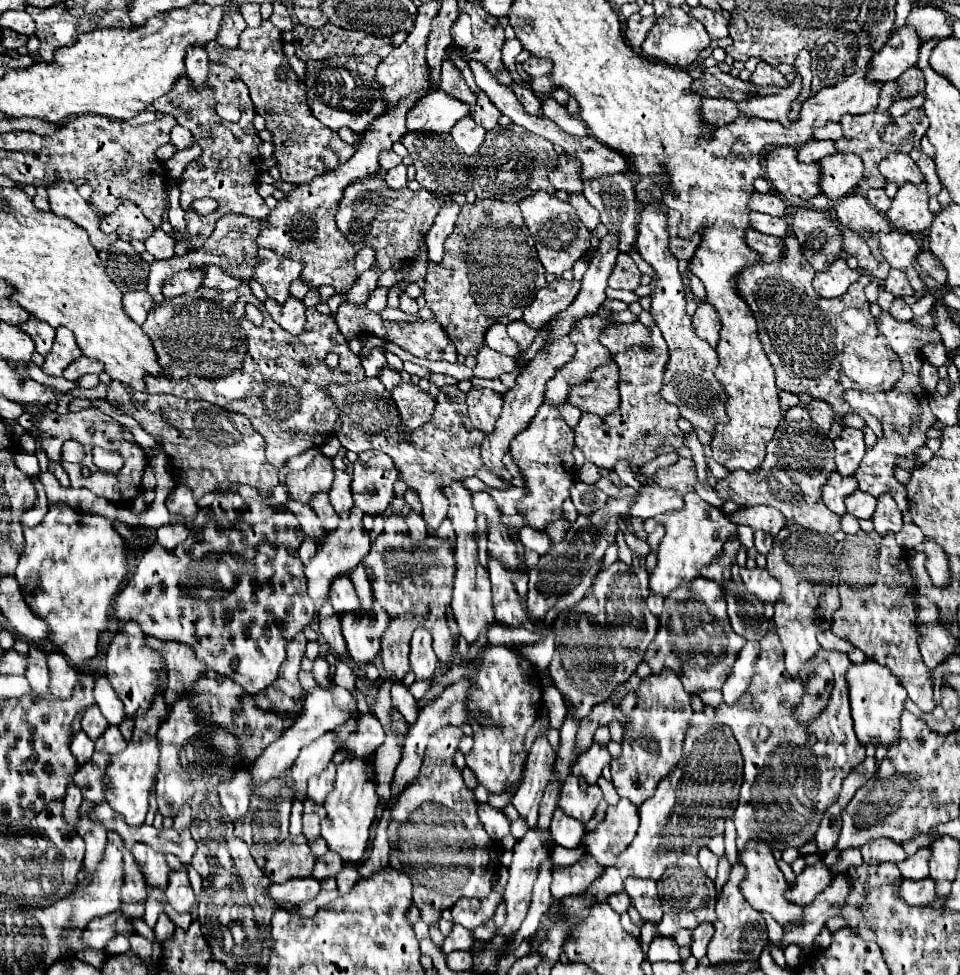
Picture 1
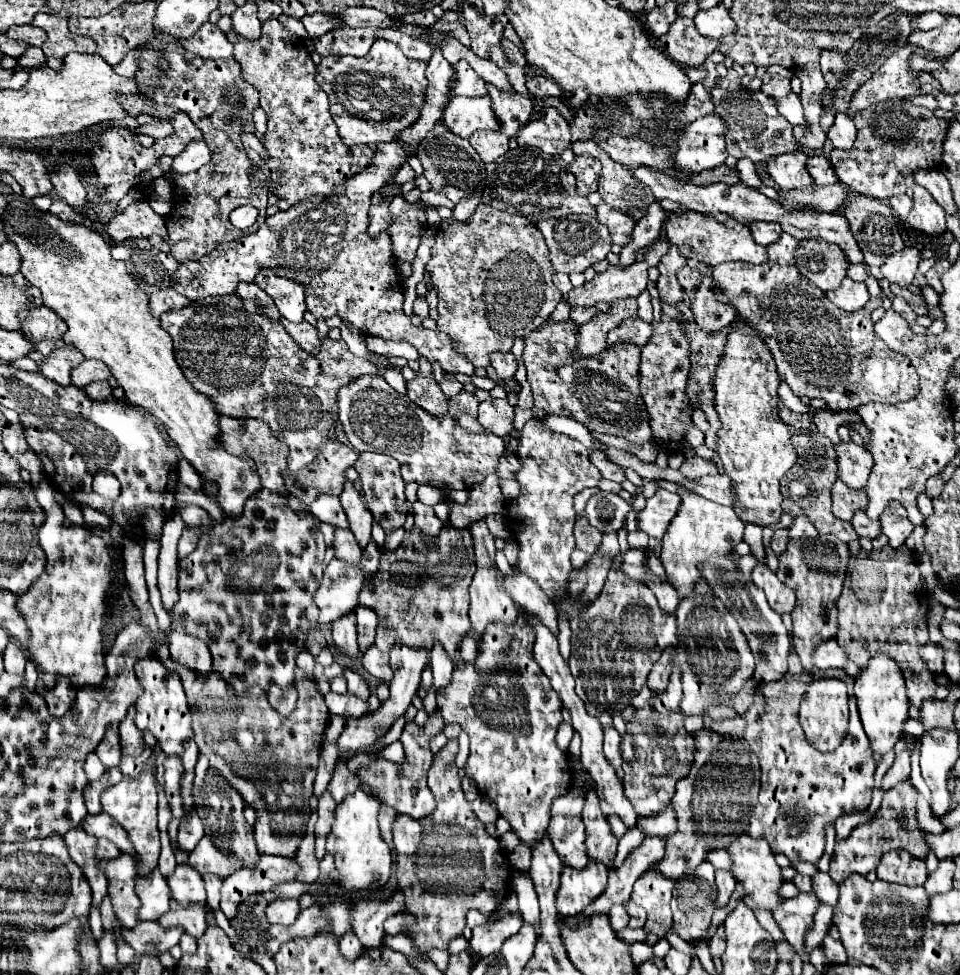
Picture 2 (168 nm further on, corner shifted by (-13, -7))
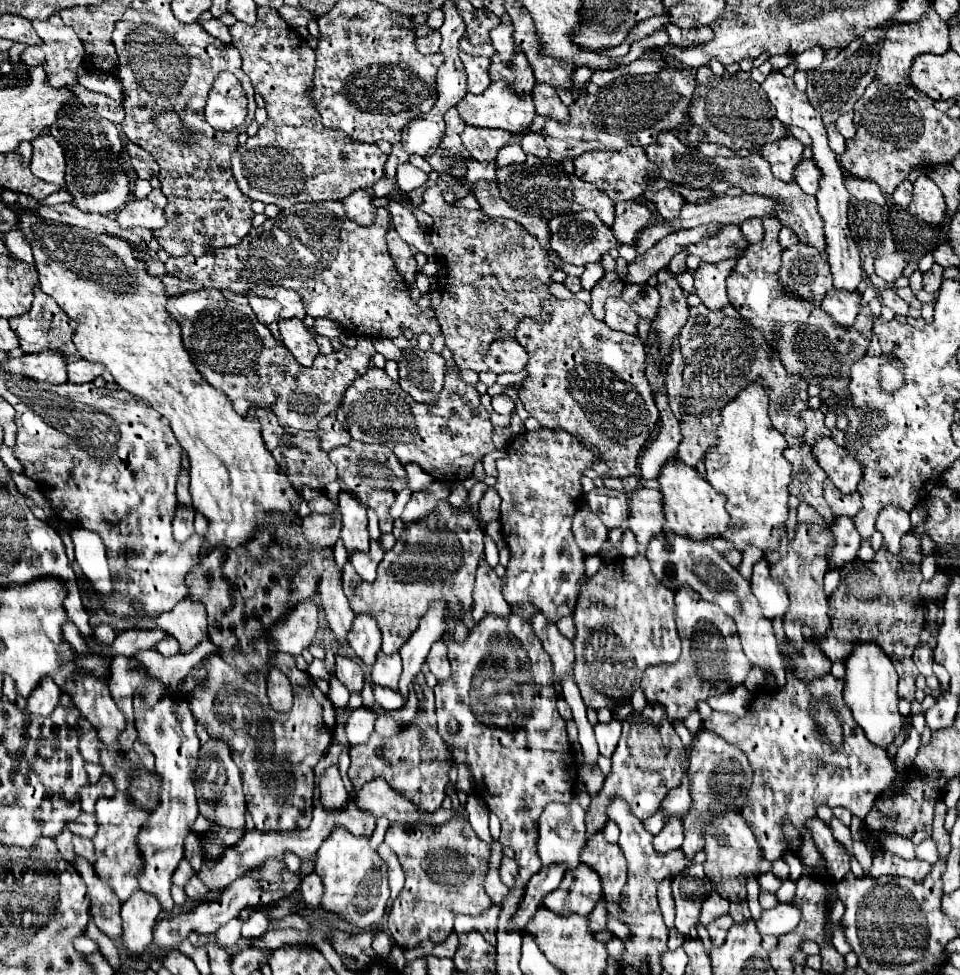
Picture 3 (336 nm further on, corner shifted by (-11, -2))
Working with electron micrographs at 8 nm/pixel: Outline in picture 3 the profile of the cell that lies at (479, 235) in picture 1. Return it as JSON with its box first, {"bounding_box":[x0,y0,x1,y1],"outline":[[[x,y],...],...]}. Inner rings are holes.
{"bounding_box":[423,187,555,371],"outline":[[[429,187],[423,193],[423,211],[431,215],[431,243],[435,247],[437,257],[437,285],[441,291],[441,303],[437,307],[437,323],[441,325],[441,333],[445,335],[445,345],[453,353],[453,361],[459,369],[471,371],[487,371],[485,355],[489,345],[495,339],[515,337],[515,329],[523,317],[537,315],[541,303],[551,299],[549,283],[555,265],[547,259],[547,253],[541,249],[537,239],[525,231],[517,221],[511,219],[491,219],[481,211],[471,211],[463,207],[455,207],[441,199],[439,187]]]}

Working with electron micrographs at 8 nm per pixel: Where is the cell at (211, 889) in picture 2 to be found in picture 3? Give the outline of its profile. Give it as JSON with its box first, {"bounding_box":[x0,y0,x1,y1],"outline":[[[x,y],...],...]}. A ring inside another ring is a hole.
{"bounding_box":[185,875,207,901],"outline":[[[195,875],[189,883],[187,883],[187,887],[185,887],[185,895],[189,897],[189,899],[193,899],[193,901],[199,901],[203,895],[207,893],[207,889],[205,889],[205,885],[201,883],[201,879]]]}

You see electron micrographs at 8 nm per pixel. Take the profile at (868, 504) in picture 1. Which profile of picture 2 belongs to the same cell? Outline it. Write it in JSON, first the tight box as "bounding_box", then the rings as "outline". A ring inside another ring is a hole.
{"bounding_box":[851,512,881,538],"outline":[[[855,512],[855,516],[851,518],[851,524],[855,528],[855,532],[859,536],[865,536],[865,538],[877,538],[881,534],[881,522],[879,520],[869,520],[869,516],[865,516],[865,512]]]}

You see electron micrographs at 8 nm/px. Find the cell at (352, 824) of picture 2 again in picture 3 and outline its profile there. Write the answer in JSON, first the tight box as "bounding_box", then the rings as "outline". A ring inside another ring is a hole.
{"bounding_box":[315,827,389,931],"outline":[[[337,827],[331,837],[323,841],[317,853],[315,873],[321,877],[325,887],[321,899],[321,907],[325,911],[339,915],[339,919],[347,921],[359,931],[371,931],[379,925],[389,899],[387,863],[369,847],[367,837],[355,837],[349,831]]]}

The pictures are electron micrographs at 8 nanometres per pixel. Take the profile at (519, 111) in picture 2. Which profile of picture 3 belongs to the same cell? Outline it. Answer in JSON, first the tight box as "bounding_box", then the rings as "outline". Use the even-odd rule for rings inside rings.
{"bounding_box":[489,47,535,95],"outline":[[[519,47],[513,53],[513,59],[507,63],[499,55],[493,57],[493,65],[489,67],[489,75],[493,81],[507,81],[519,95],[525,95],[535,85],[535,75],[531,71],[531,65],[527,63],[527,57],[519,51]]]}

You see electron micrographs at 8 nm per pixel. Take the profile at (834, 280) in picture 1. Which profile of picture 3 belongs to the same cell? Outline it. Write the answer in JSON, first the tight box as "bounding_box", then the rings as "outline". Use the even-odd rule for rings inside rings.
{"bounding_box":[821,289,861,327],"outline":[[[831,289],[827,293],[827,297],[823,299],[821,307],[827,315],[831,315],[835,319],[835,323],[839,323],[841,327],[851,327],[857,313],[859,313],[859,301],[861,295],[859,293],[847,293],[847,291],[837,291]]]}

